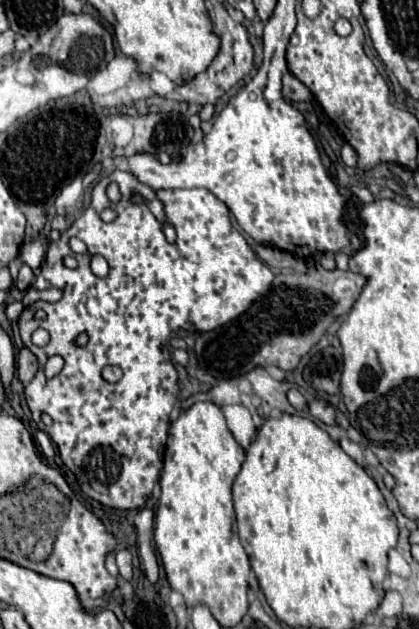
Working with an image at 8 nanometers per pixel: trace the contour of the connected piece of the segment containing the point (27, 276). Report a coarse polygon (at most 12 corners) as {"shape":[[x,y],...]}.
{"shape":[[22,265],[16,285],[26,291],[34,279],[34,271],[28,265]]}

